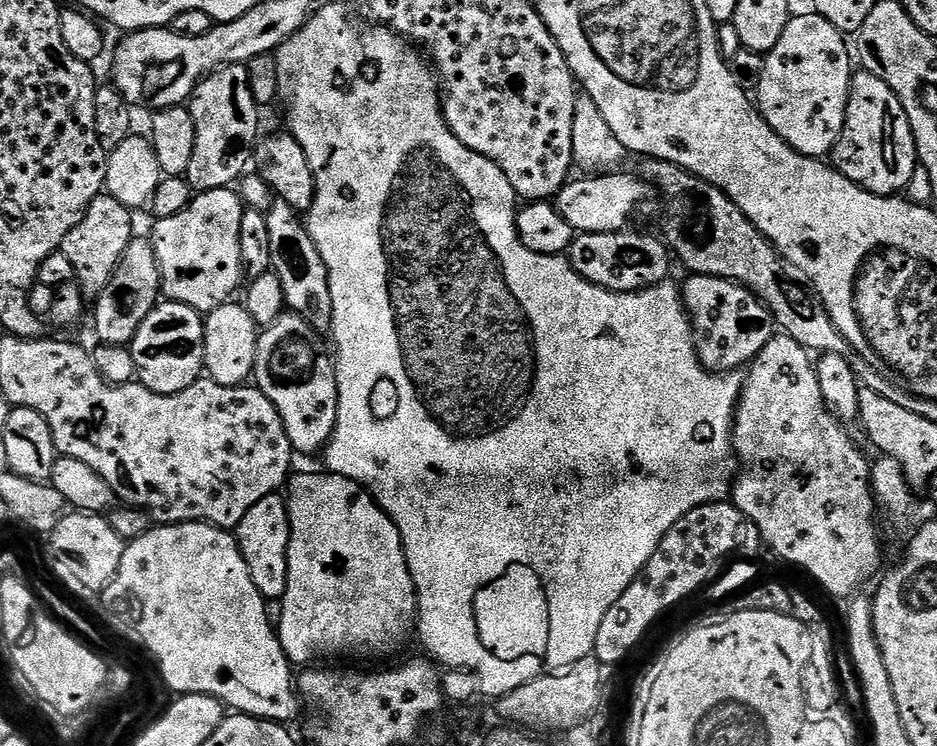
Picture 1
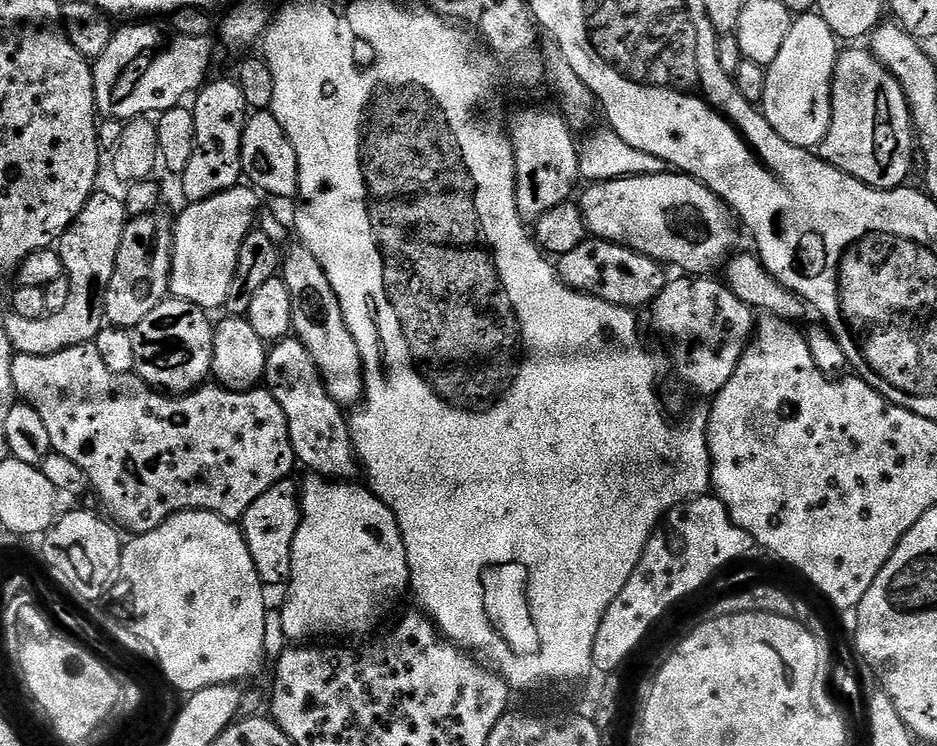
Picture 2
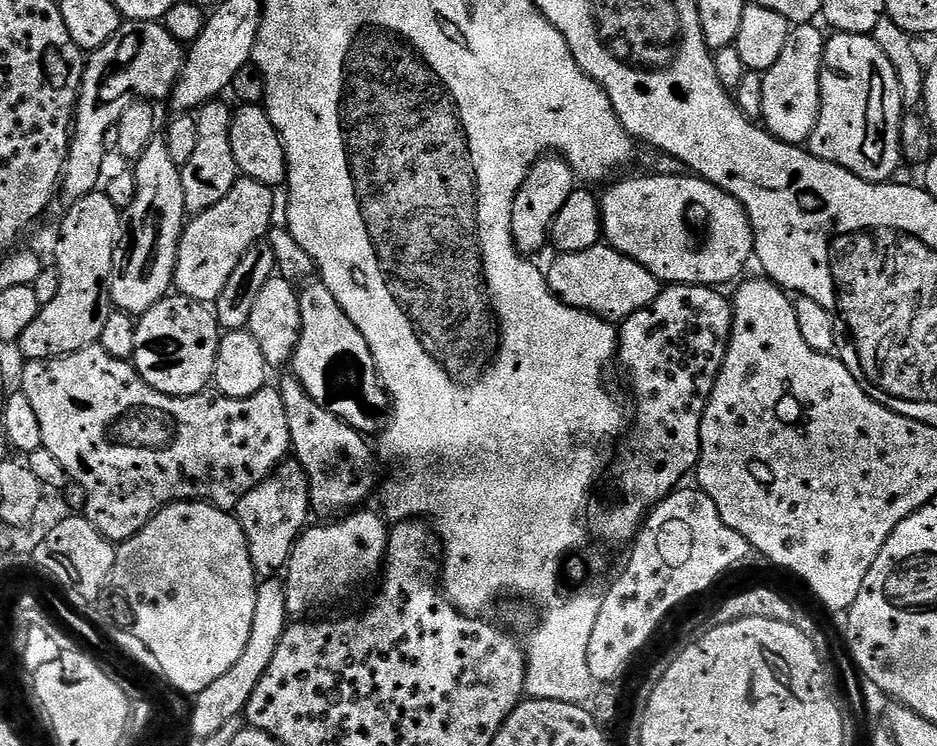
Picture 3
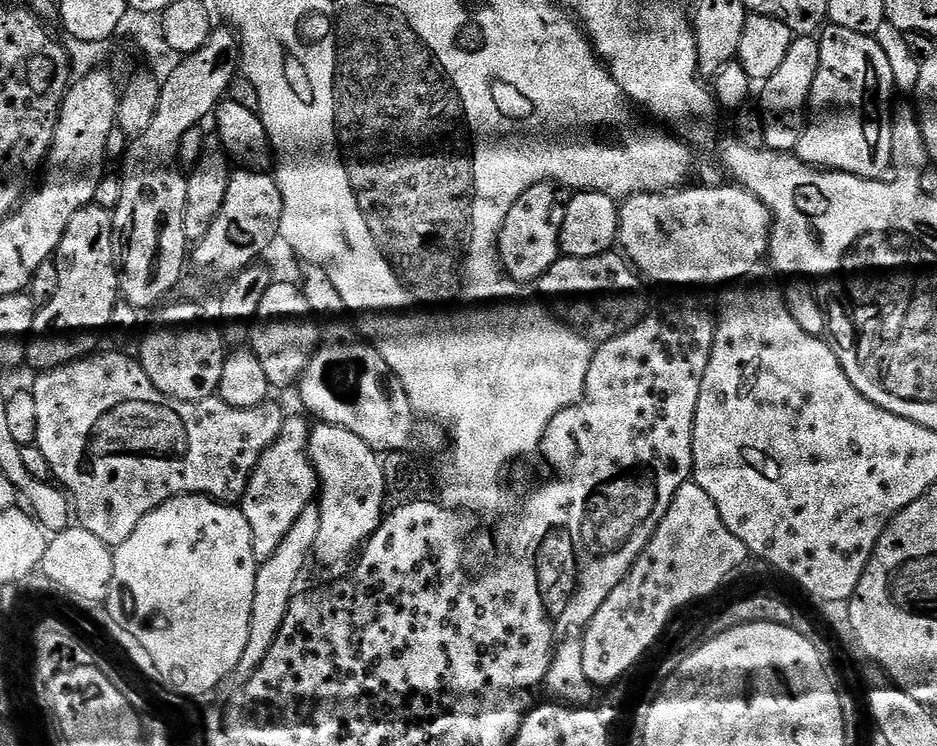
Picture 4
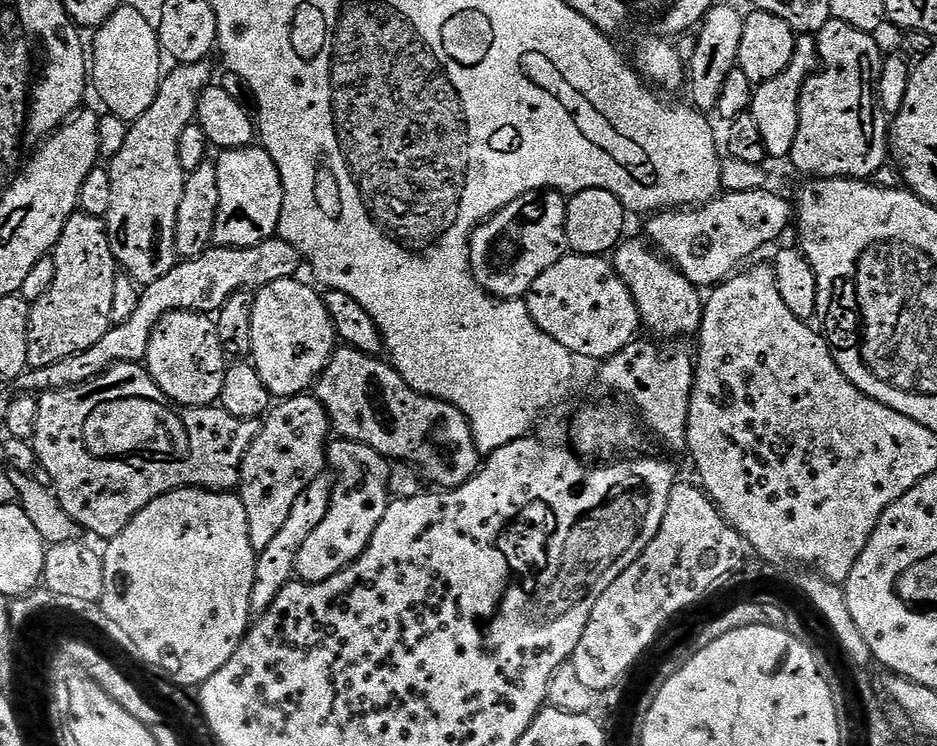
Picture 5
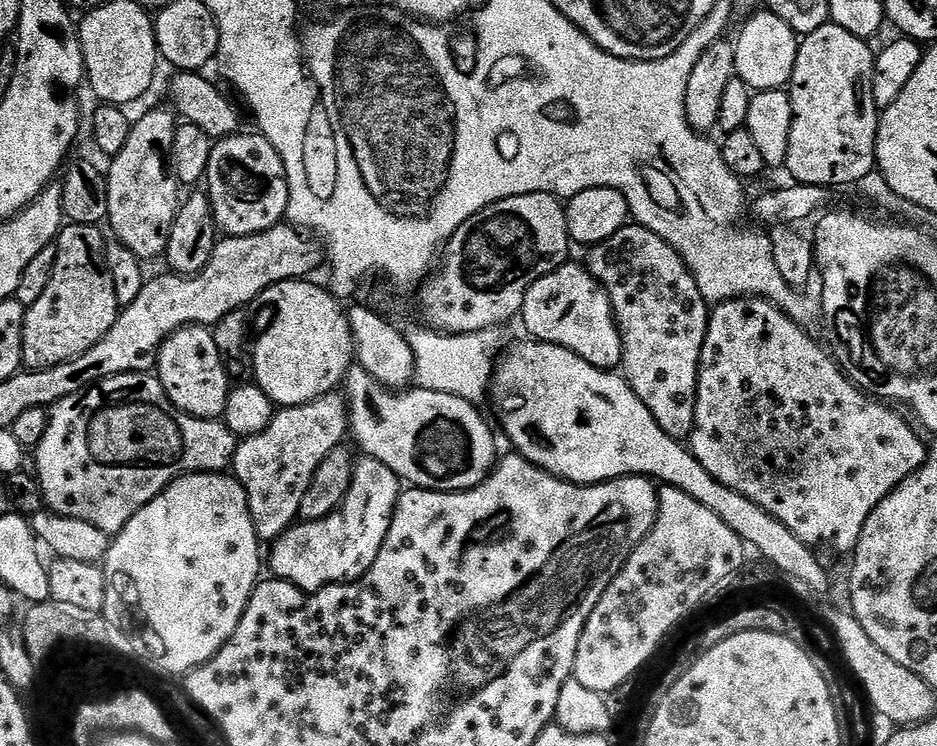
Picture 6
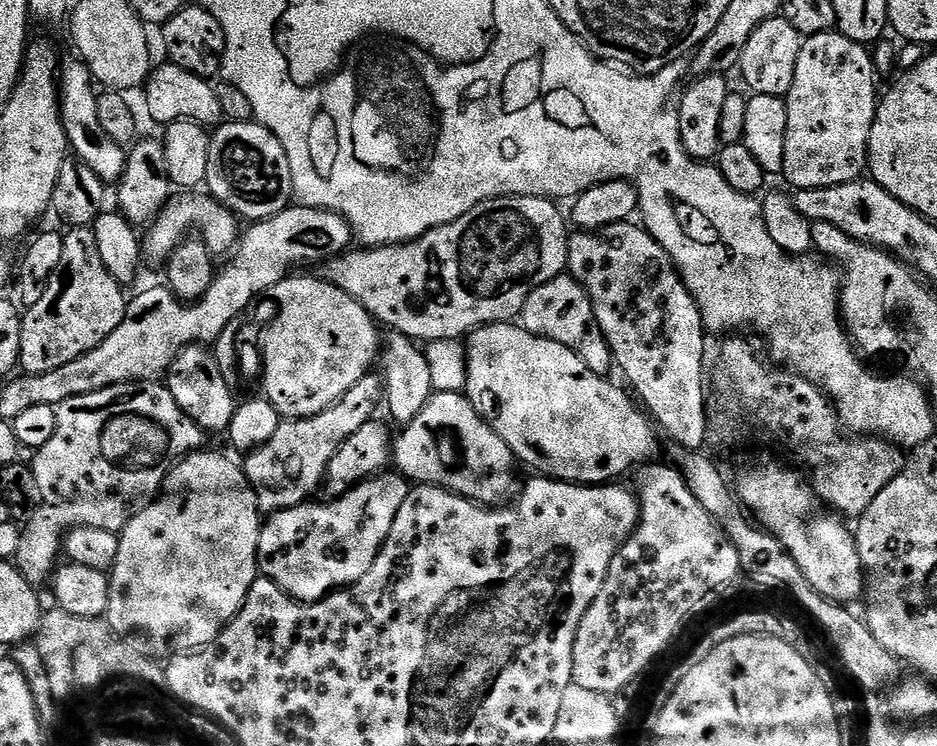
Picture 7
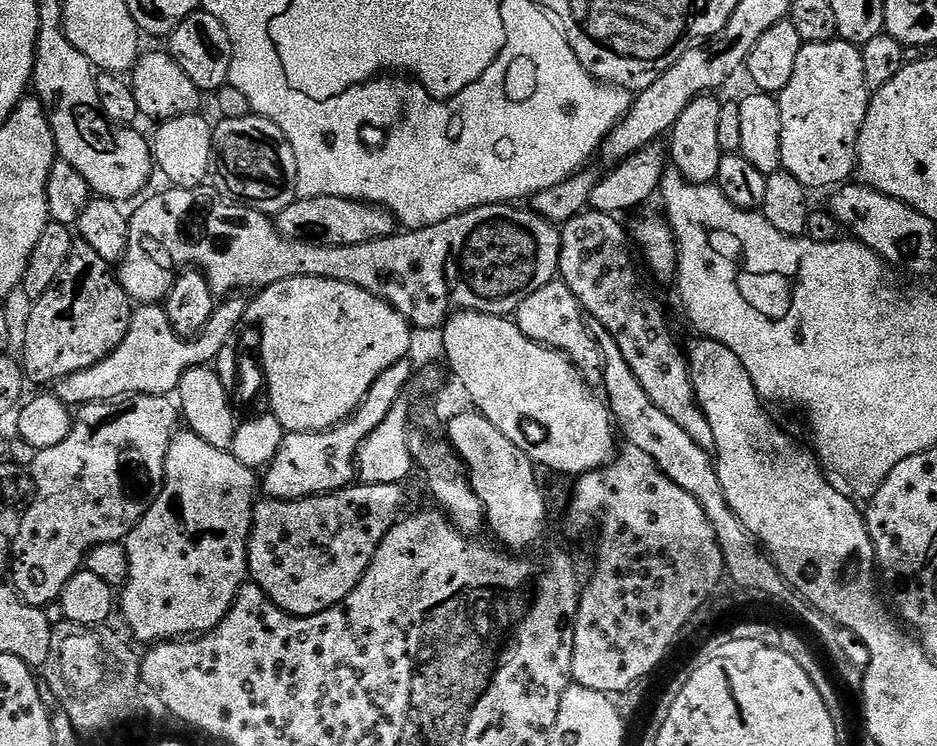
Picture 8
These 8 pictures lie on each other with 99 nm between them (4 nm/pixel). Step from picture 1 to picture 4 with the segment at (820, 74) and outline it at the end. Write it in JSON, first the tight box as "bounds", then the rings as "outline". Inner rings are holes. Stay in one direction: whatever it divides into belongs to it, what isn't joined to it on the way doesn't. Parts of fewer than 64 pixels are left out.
{"bounds":[758,35,820,153],"outline":[[[815,35],[796,36],[792,41],[790,50],[786,53],[786,59],[782,62],[782,66],[778,66],[775,74],[770,74],[768,80],[763,81],[760,92],[760,101],[758,107],[760,115],[764,118],[764,147],[773,148],[776,152],[795,153],[800,135],[804,133],[806,123],[806,113],[810,108],[812,98],[812,87],[814,86],[814,78],[820,69],[820,42]]]}

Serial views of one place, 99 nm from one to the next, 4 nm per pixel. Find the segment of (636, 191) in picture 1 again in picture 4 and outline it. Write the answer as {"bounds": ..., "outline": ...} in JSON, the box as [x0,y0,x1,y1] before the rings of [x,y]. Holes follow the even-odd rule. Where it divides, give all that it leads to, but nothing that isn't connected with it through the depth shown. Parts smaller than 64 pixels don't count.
{"bounds":[616,184,772,286],"outline":[[[728,184],[722,185],[721,188],[688,188],[689,186],[681,186],[670,188],[667,192],[643,192],[628,197],[620,204],[618,234],[616,235],[619,251],[623,253],[628,263],[636,269],[641,277],[647,278],[649,276],[656,284],[724,284],[723,286],[728,286],[733,282],[740,282],[748,278],[743,278],[743,276],[750,275],[759,266],[760,259],[765,259],[768,256],[768,240],[772,236],[772,215],[757,196],[750,194],[742,187]]]}

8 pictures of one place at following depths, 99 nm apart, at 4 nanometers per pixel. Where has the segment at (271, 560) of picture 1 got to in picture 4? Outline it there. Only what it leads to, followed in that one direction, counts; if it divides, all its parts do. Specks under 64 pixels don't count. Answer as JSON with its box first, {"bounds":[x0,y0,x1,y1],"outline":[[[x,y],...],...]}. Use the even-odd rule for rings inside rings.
{"bounds":[238,415,320,562],"outline":[[[285,415],[280,433],[260,455],[244,496],[238,502],[240,513],[246,518],[246,522],[250,522],[250,538],[254,546],[254,558],[258,562],[270,558],[270,554],[278,550],[282,538],[286,538],[286,534],[290,532],[290,526],[298,522],[298,514],[302,514],[302,510],[318,496],[320,477],[316,475],[308,456],[310,424],[303,415],[300,416]]]}

